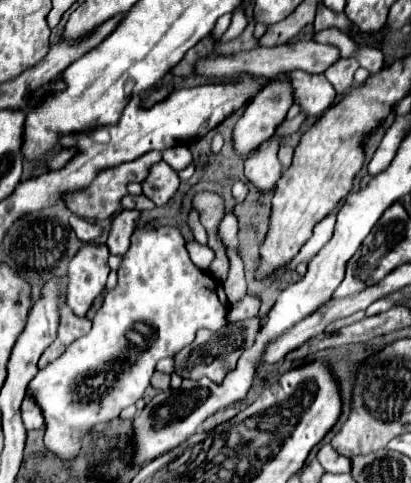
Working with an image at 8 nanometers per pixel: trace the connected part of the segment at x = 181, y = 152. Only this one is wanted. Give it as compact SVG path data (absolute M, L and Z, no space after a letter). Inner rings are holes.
M177 146L177 148L171 148L171 150L165 150L163 152L163 160L173 168L173 170L183 170L187 168L191 162L193 162L193 156L189 152L187 146Z

